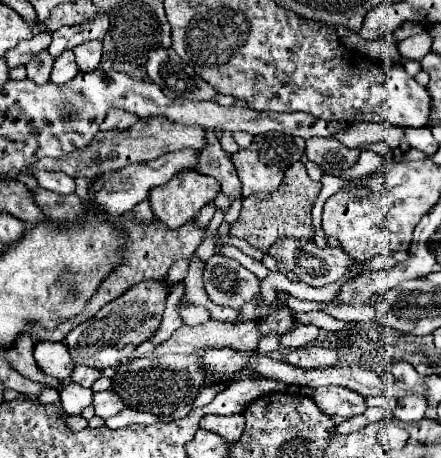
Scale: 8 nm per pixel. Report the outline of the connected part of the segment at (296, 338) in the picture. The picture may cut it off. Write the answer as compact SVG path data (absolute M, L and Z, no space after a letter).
M296 324L288 334L282 336L282 346L286 348L298 348L298 346L306 346L310 344L312 340L316 340L318 336L318 326L314 324Z

